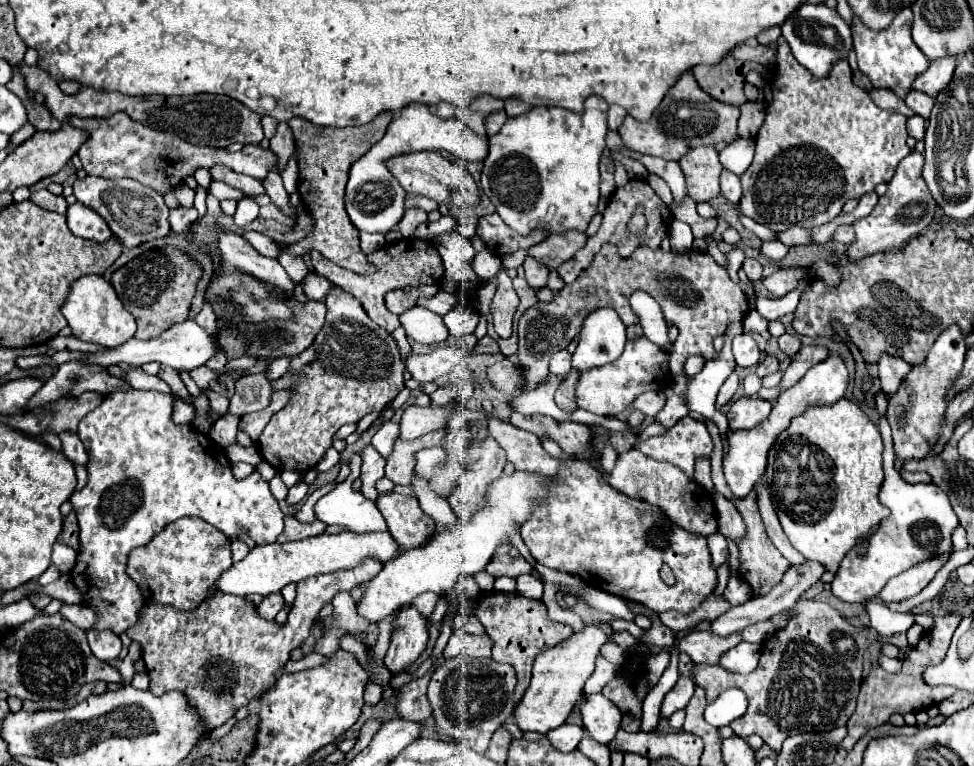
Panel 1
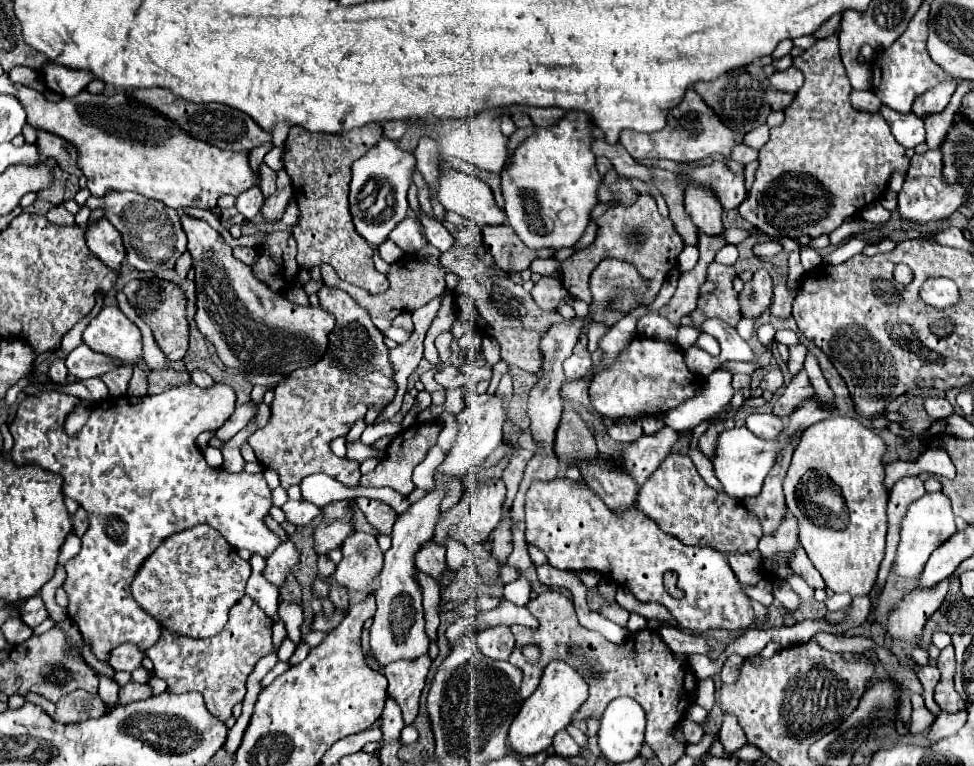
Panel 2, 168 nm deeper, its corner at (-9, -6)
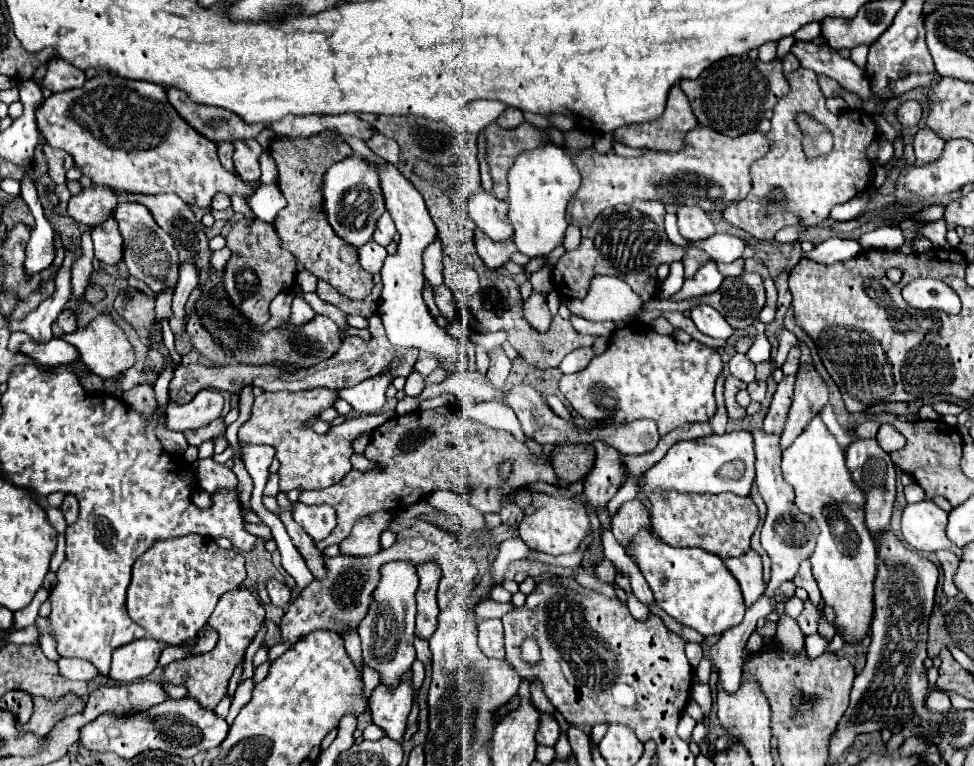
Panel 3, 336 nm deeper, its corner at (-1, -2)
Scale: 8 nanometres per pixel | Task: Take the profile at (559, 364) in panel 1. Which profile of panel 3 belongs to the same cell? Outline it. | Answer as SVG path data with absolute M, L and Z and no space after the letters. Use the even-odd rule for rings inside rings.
M587 346L587 348L575 348L573 352L569 352L569 354L563 358L559 370L561 370L563 374L579 372L579 370L583 370L583 368L589 366L589 362L591 362L593 356L595 356L593 346Z

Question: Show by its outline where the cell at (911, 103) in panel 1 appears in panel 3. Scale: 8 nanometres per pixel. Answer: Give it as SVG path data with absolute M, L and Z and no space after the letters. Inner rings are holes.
M921 128L915 136L915 142L913 142L913 148L915 148L915 164L931 164L933 160L937 160L943 152L943 146L945 142L931 130L927 128Z

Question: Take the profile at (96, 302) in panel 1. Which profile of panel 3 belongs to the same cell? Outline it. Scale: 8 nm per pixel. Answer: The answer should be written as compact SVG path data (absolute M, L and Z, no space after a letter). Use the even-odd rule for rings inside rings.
M107 314L97 316L93 322L89 322L87 326L79 328L73 334L63 334L61 339L67 340L69 344L73 344L77 348L77 352L79 352L81 362L87 366L87 370L93 372L93 374L97 374L103 380L107 380L107 378L117 380L125 370L133 368L133 364L135 364L133 346L129 344L125 332Z

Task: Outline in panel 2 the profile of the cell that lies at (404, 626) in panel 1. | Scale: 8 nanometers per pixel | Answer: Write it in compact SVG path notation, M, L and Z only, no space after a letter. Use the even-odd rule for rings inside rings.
M425 654L417 660L397 660L383 668L383 674L389 680L389 696L401 706L405 724L411 724L417 716L419 696L425 686L429 666L431 658Z

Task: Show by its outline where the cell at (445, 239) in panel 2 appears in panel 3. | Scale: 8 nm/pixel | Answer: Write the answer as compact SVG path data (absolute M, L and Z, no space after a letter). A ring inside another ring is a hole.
M369 162L369 164L379 174L381 190L385 192L387 212L391 214L395 228L401 236L401 240L397 244L397 252L393 256L387 256L387 260L381 268L383 290L381 290L381 306L379 306L381 314L379 316L383 320L387 338L393 346L417 348L417 350L429 352L439 362L439 368L443 368L447 372L447 376L453 376L457 372L465 372L469 368L469 358L467 358L465 348L457 340L453 340L445 328L437 326L437 322L431 316L422 296L425 277L421 256L423 256L423 250L429 244L433 244L437 238L437 228L429 216L423 196L391 162L385 162L385 164Z

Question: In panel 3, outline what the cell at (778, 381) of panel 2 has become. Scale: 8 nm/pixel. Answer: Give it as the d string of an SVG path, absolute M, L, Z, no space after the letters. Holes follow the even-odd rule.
M755 380L755 382L751 382L751 384L749 384L749 388L747 388L747 390L749 390L749 396L751 396L751 400L753 400L753 402L761 402L761 400L765 398L767 384L765 384L765 382L757 382L757 380Z

